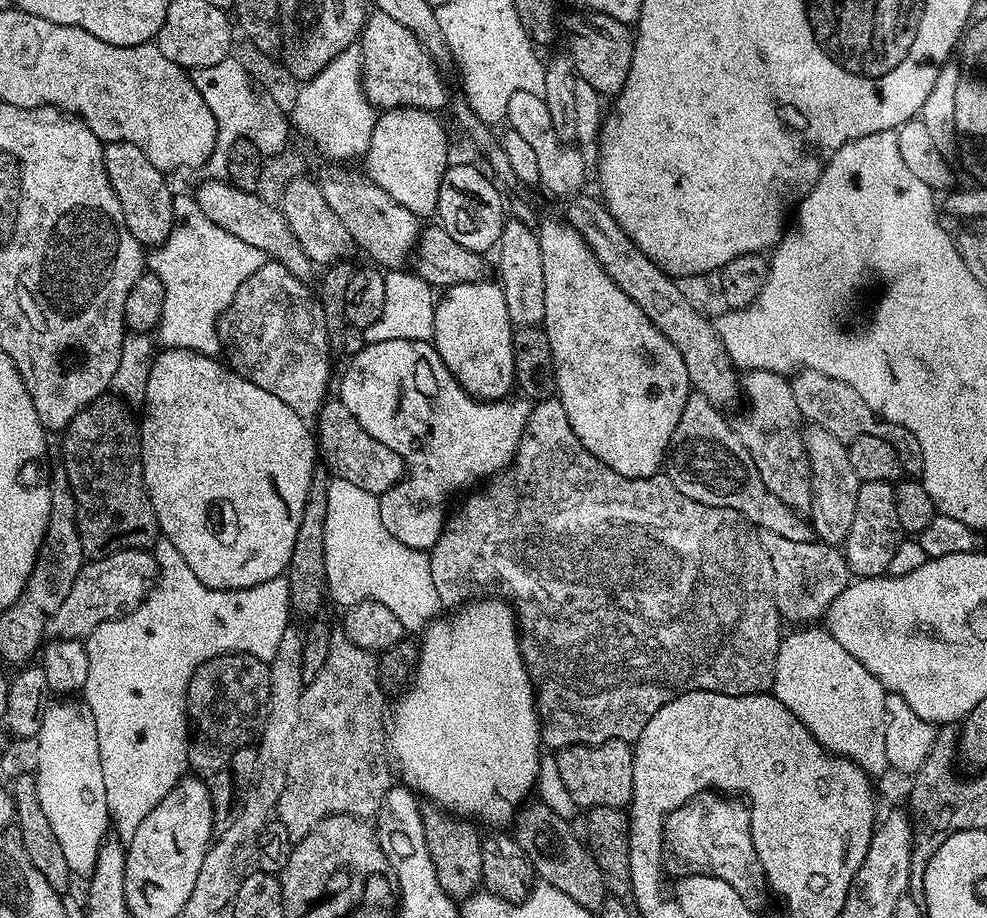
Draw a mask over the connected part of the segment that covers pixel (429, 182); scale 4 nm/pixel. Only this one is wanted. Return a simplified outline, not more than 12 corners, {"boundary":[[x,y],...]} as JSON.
{"boundary":[[390,108],[366,142],[367,179],[436,216],[448,168],[439,115]]}

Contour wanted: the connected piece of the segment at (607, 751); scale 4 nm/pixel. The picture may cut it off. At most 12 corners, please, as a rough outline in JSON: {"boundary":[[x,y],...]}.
{"boundary":[[626,740],[559,749],[556,772],[581,809],[627,809]]}

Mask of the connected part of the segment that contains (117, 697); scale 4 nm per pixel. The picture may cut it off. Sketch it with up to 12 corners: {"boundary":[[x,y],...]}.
{"boundary":[[174,542],[86,638],[110,824],[124,842],[189,771],[207,660],[271,662],[287,575],[208,588]]}

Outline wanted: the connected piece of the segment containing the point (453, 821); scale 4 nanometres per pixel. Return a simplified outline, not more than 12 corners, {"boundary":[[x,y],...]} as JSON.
{"boundary":[[431,802],[422,834],[447,896],[484,883],[482,832]]}

